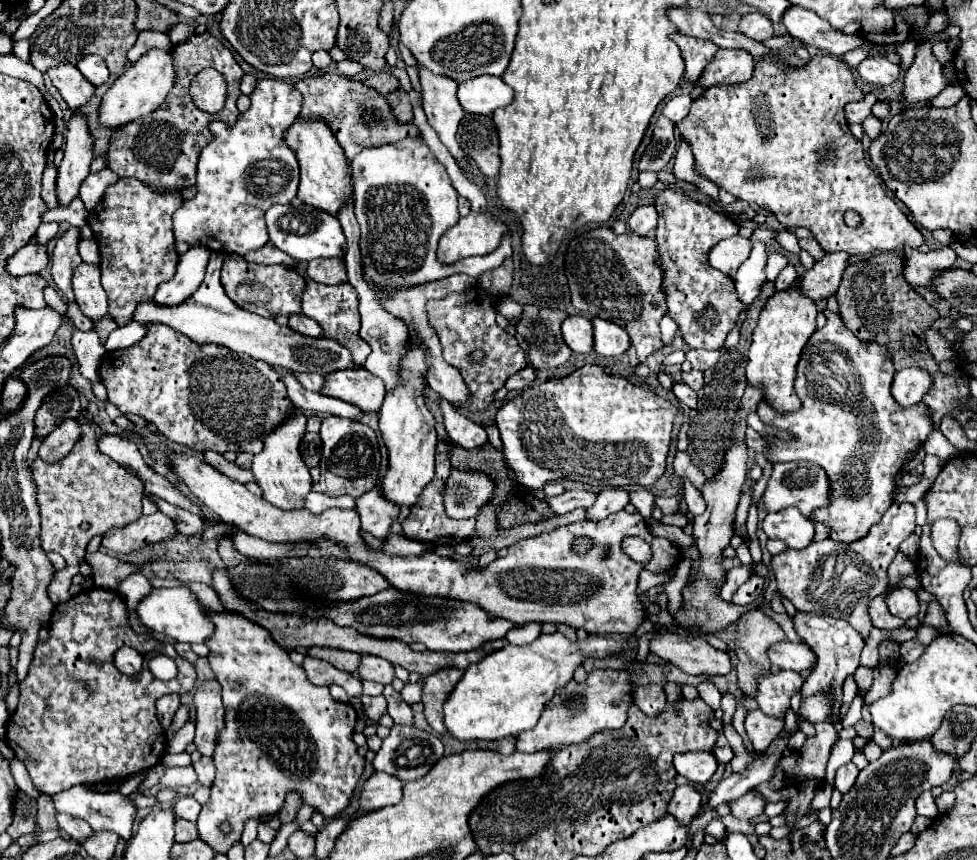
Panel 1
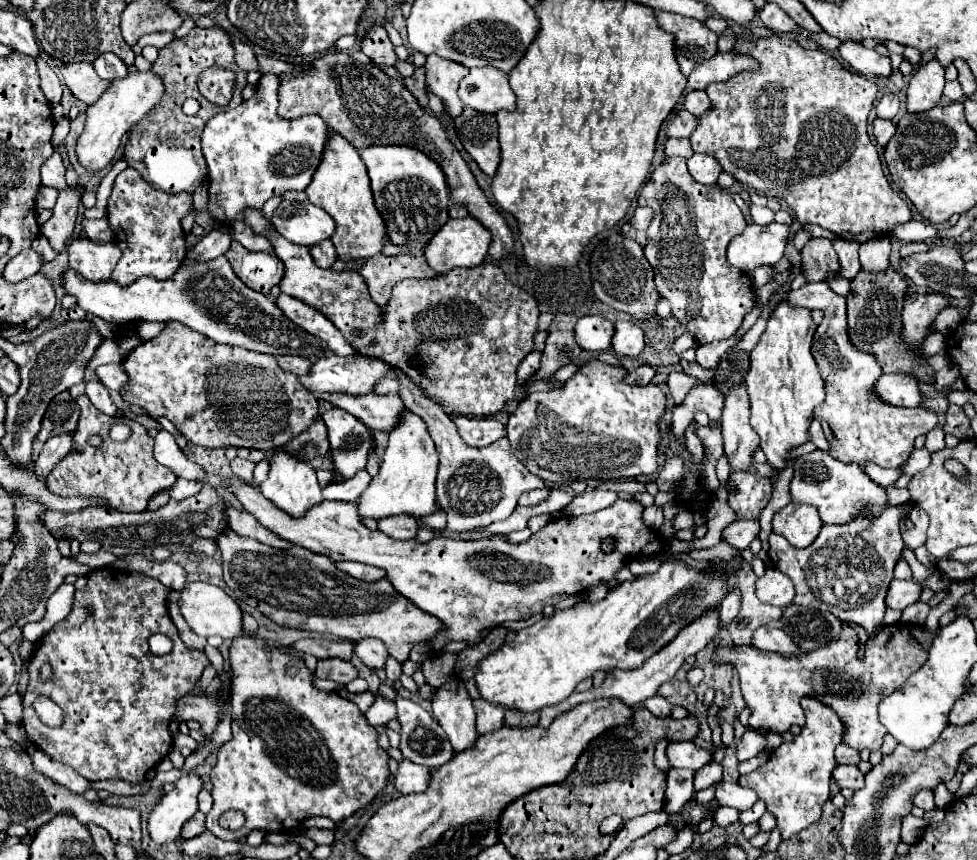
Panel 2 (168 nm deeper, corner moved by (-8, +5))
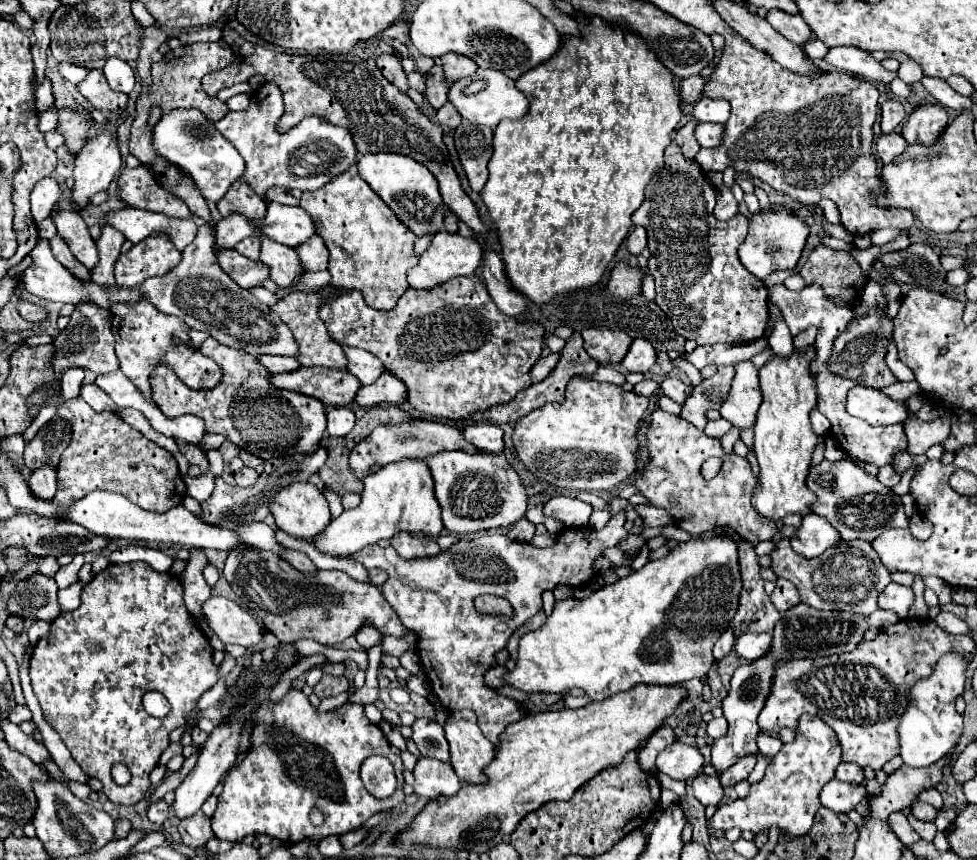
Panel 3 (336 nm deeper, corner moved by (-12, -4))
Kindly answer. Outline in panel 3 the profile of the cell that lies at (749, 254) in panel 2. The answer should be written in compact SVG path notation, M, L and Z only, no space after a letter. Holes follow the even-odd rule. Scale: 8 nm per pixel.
M774 205L776 211L772 213L758 213L750 217L750 229L748 229L748 237L744 239L744 243L738 249L738 257L742 261L742 265L758 279L766 279L770 273L780 271L780 269L794 269L800 253L804 249L806 237L810 233L810 227L794 217L786 207L778 207Z

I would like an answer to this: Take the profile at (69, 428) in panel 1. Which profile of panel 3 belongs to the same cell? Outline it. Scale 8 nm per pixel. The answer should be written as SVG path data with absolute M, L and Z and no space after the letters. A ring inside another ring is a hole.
M42 465L40 469L36 469L32 473L28 483L30 483L30 489L34 491L36 497L52 499L54 493L56 493L56 467Z

